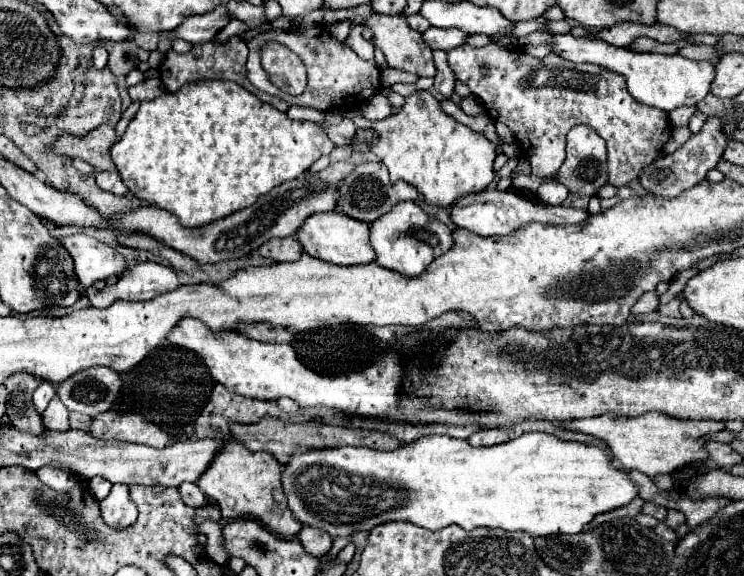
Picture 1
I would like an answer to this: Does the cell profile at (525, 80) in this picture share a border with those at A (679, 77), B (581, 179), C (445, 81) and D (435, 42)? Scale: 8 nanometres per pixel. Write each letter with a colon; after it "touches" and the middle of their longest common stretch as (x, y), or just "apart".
A: touches (614, 72)
B: touches (599, 135)
C: touches (450, 66)
D: touches (455, 46)

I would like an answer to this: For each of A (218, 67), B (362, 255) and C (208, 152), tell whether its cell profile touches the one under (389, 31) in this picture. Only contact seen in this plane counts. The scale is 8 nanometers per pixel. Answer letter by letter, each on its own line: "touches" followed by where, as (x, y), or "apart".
A: apart
B: apart
C: apart

